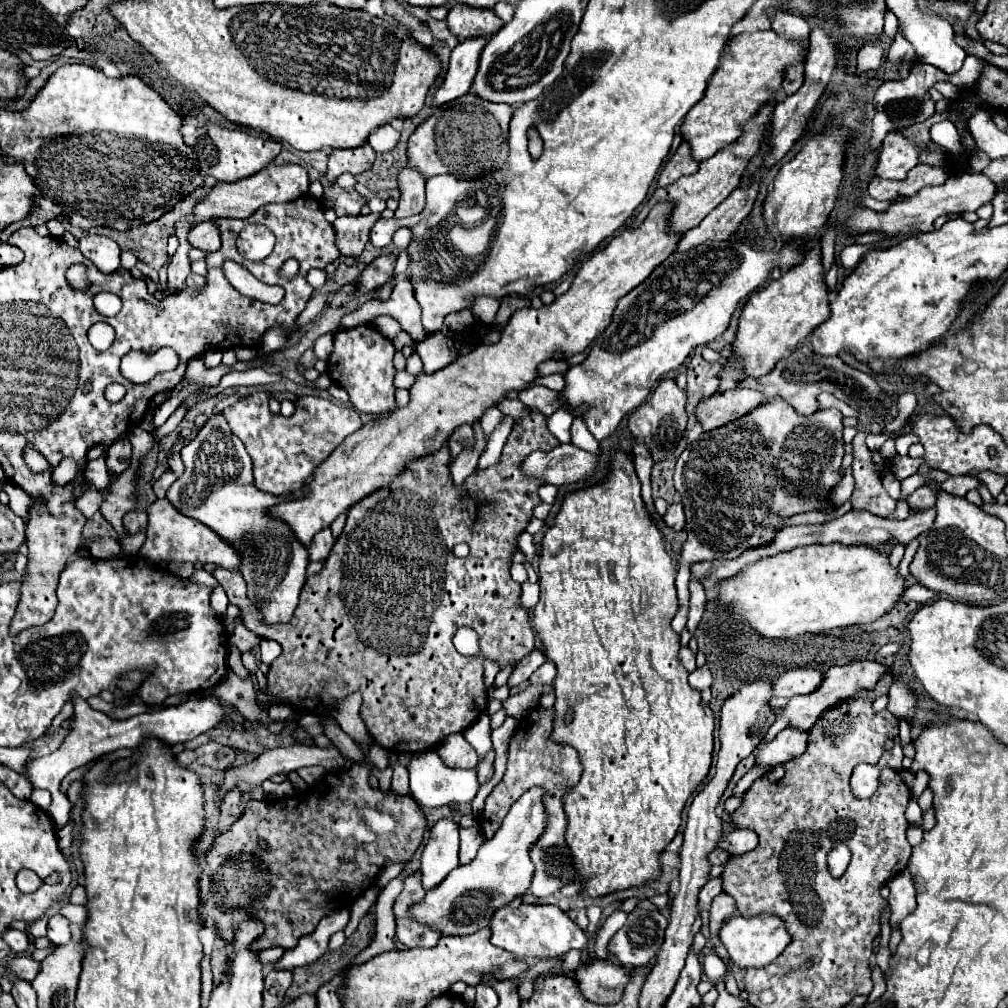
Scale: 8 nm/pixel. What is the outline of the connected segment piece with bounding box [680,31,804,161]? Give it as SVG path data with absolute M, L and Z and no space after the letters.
M774 31L742 33L732 37L726 45L730 59L722 59L712 75L704 99L692 107L682 123L682 139L690 145L692 159L704 161L718 153L722 147L734 143L740 137L742 125L758 113L758 109L772 97L782 93L782 71L786 65L798 65L804 61L804 45L780 39Z

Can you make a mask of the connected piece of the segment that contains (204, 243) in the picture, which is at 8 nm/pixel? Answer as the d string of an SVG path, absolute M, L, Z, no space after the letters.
M200 223L188 233L188 243L194 249L202 249L202 251L212 253L212 251L220 249L220 233L216 231L214 223Z

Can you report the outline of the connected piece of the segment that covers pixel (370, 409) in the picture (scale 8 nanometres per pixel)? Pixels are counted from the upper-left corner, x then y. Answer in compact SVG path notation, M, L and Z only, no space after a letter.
M358 325L352 329L340 329L334 335L334 349L328 357L328 375L350 395L350 403L364 413L382 415L390 413L394 405L394 345L374 325Z

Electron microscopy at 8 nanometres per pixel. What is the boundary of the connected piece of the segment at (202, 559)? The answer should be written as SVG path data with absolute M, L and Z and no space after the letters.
M152 503L148 507L148 526L146 532L146 541L138 551L138 555L152 563L160 561L186 561L186 563L214 563L226 569L238 569L240 565L240 555L222 539L214 533L208 531L202 523L196 523L194 519L182 515L176 511L172 503Z

